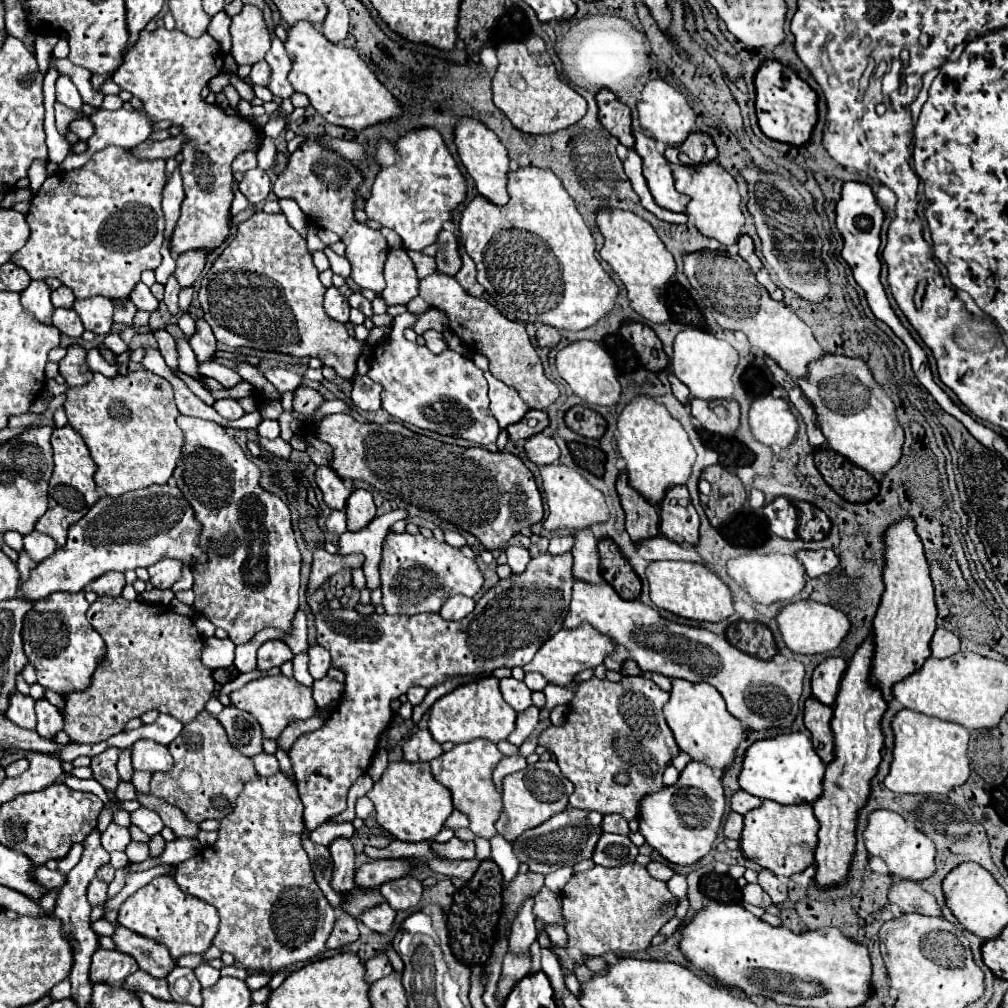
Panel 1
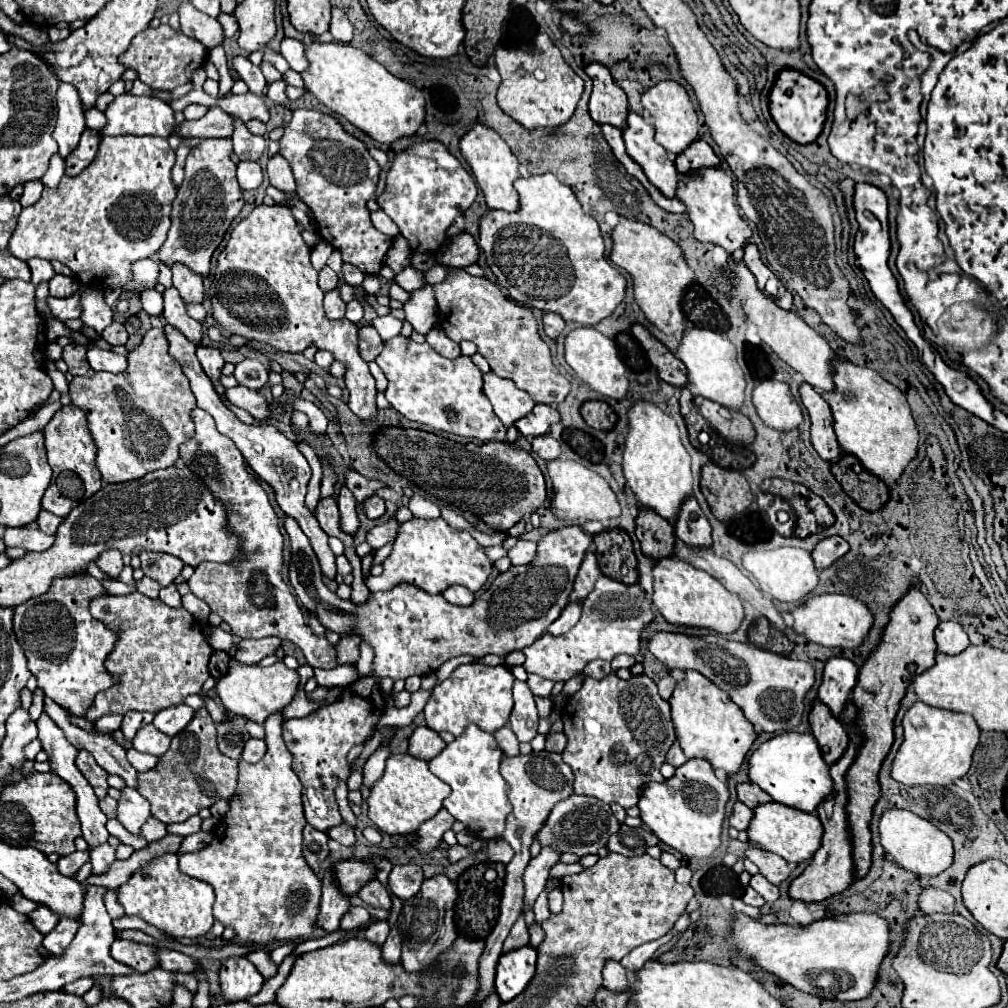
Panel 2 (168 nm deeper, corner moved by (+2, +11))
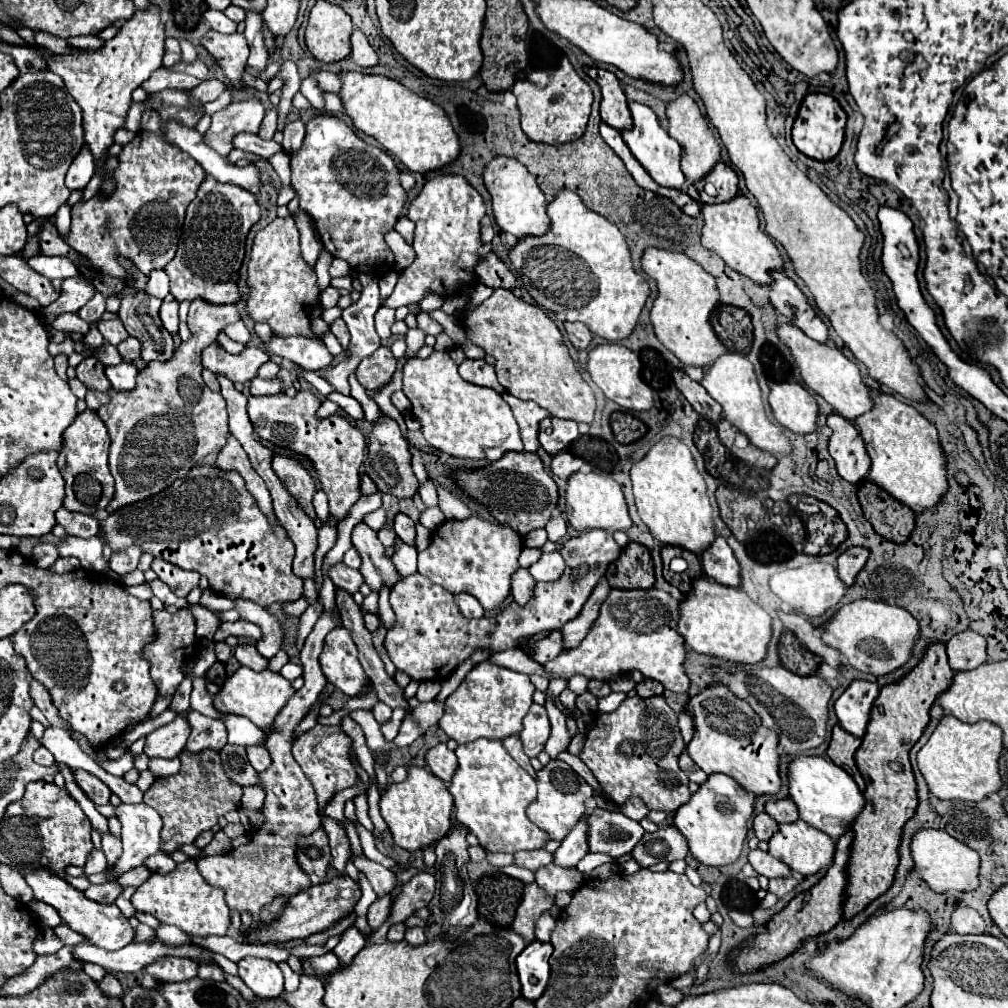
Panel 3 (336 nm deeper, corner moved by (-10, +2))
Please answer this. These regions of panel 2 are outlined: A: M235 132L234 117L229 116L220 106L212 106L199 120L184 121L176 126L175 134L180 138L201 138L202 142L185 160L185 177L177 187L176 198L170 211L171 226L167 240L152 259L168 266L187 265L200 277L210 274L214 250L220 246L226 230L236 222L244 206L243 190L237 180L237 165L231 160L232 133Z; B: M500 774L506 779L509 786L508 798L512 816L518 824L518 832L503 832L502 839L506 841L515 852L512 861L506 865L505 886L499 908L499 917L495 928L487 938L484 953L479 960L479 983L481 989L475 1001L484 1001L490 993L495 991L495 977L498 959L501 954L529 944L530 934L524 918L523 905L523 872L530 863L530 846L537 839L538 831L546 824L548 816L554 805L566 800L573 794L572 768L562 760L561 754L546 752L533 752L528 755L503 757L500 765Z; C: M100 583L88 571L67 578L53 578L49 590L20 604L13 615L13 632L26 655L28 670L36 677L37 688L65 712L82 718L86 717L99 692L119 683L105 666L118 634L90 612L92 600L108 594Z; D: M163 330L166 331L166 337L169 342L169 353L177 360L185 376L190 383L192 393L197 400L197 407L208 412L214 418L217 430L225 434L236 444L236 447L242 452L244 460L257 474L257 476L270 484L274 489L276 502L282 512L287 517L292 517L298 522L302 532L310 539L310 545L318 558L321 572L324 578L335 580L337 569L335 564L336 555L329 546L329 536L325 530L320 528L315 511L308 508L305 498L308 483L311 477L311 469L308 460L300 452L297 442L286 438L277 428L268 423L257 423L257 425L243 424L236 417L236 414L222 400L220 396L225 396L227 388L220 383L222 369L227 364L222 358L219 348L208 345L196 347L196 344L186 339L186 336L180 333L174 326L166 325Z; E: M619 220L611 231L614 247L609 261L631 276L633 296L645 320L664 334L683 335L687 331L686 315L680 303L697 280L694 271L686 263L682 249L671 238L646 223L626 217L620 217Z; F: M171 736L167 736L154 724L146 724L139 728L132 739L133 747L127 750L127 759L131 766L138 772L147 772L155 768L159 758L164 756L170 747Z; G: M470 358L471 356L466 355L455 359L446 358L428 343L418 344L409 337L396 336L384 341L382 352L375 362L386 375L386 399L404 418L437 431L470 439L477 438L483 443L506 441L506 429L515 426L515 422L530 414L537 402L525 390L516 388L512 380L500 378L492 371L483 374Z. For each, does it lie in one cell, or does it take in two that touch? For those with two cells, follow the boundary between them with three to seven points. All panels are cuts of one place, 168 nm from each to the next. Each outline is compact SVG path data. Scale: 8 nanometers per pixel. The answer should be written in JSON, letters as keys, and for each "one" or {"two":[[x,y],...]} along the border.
{"A":{"two":[[230,138],[209,137],[202,139]]},"B":{"two":[[523,914],[511,925],[502,944],[503,952]]},"C":"one","D":{"two":[[197,347],[195,349],[195,356],[202,370],[210,378],[213,388],[219,396]]},"E":"one","F":{"two":[[133,747],[140,752],[152,754],[158,759]]},"G":{"two":[[483,374],[482,391],[489,400],[493,412],[506,428]]}}

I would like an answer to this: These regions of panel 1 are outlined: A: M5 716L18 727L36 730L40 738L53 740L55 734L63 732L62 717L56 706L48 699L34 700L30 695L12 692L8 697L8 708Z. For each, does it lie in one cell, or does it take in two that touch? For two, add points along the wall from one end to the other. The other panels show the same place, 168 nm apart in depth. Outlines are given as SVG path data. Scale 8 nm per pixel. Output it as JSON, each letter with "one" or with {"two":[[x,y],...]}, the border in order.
{"A":{"two":[[35,700],[35,715],[35,729]]}}

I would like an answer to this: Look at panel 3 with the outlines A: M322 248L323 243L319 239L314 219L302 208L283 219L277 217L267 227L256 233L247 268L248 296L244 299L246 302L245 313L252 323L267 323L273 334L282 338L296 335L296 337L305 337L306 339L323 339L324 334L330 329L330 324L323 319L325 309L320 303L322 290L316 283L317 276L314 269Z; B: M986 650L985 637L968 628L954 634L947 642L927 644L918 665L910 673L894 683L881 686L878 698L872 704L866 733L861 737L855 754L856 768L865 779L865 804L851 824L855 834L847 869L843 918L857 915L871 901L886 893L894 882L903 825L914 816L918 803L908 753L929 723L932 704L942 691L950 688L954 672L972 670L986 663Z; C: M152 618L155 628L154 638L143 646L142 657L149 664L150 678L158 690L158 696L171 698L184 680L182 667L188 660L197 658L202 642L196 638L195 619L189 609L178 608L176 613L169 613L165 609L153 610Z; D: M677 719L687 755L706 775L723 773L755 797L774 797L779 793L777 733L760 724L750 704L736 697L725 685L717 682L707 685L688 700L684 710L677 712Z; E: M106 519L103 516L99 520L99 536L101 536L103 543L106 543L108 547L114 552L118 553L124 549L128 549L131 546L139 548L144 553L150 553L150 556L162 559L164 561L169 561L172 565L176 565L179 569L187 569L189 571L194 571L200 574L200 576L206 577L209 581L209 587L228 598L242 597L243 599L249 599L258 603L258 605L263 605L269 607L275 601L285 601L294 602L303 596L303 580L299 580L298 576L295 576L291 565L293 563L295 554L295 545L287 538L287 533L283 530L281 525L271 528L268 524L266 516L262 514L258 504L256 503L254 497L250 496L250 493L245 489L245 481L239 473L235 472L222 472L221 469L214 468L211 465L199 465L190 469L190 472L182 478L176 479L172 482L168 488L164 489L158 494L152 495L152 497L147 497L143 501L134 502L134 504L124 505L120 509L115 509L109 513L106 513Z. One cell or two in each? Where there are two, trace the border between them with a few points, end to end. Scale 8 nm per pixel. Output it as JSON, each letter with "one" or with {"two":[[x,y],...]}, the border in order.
{"A":{"two":[[291,216],[298,231],[301,254],[304,260],[313,268]]},"B":{"two":[[945,642],[947,660],[949,666],[954,671]]},"C":"one","D":{"two":[[684,709],[691,719],[693,728],[692,736],[686,745]]},"E":"one"}

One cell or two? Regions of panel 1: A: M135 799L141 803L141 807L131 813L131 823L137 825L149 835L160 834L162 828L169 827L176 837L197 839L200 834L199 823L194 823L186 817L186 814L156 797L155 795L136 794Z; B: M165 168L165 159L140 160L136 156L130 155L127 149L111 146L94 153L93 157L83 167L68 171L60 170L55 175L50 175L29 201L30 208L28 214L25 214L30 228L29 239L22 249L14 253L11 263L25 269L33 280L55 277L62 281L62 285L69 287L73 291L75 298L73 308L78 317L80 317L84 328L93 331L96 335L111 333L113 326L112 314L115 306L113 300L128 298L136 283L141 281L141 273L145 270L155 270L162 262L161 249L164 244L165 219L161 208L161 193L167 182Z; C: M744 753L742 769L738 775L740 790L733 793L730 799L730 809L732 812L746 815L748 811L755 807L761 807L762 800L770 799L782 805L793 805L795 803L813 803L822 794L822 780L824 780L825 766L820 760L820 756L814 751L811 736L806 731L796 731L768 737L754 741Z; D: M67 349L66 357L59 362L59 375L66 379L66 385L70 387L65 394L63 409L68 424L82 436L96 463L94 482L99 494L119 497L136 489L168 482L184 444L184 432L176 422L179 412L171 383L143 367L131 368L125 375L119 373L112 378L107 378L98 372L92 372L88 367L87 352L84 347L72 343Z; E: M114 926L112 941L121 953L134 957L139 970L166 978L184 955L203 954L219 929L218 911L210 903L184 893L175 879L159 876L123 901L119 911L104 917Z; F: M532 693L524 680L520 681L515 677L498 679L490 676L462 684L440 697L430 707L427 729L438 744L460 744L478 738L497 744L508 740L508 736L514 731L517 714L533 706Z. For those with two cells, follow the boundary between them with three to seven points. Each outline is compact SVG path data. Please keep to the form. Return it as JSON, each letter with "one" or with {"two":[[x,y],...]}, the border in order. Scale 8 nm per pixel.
{"A":{"two":[[141,806],[153,810],[165,826]]},"B":{"two":[[75,300],[94,295],[101,295],[112,300]]},"C":{"two":[[740,788],[752,794],[763,799]]},"D":{"two":[[93,372],[90,380],[70,387]]},"E":{"two":[[118,912],[116,919],[122,925],[165,946],[169,955],[176,962]]},"F":{"two":[[499,679],[498,688],[502,698],[517,713]]}}

